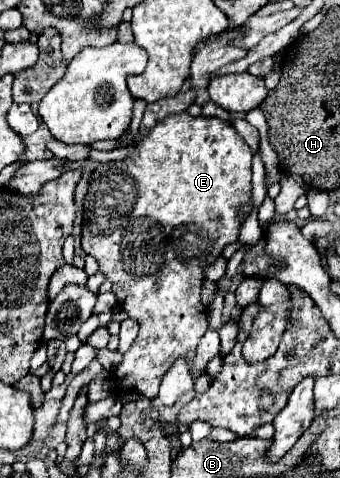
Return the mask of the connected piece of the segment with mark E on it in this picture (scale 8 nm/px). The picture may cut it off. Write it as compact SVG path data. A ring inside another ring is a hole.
M176 113L176 115L168 115L162 121L158 121L142 139L140 143L136 143L136 149L132 155L124 157L122 161L110 161L110 163L100 163L90 177L90 185L88 185L88 193L84 199L84 221L82 221L82 249L86 255L92 255L98 259L100 263L100 271L114 283L114 293L118 297L118 303L122 305L122 309L140 323L140 331L136 341L132 343L130 351L124 355L124 361L118 365L118 369L114 369L114 377L116 377L116 385L120 385L120 389L138 389L142 395L146 397L156 397L158 395L158 387L162 377L166 375L166 371L172 367L172 363L178 357L184 357L188 363L194 359L196 355L196 347L198 341L202 339L202 335L208 329L208 317L206 317L206 305L200 299L200 289L204 283L204 269L206 265L214 263L224 245L228 243L236 243L238 239L238 231L240 231L240 223L238 223L238 209L242 203L248 203L250 199L250 191L252 191L252 151L246 145L246 141L234 131L234 127L228 121L222 121L218 117L192 117L190 113Z

